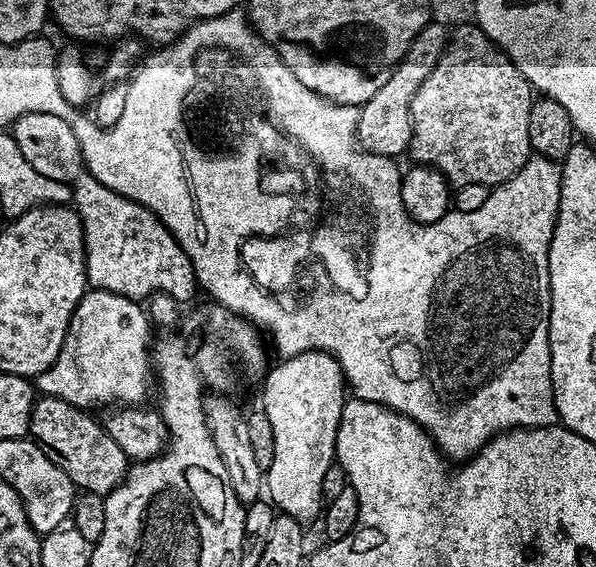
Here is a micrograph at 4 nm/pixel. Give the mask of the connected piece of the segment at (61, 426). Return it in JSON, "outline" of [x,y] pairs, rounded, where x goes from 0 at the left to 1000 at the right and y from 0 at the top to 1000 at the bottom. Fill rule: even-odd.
{"outline":[[[67,698],[54,711],[47,765],[52,778],[67,787],[70,797],[77,797],[77,804],[84,804],[84,811],[91,811],[91,818],[97,818],[97,825],[104,825],[104,832],[111,832],[111,840],[117,840],[122,857],[136,866],[149,864],[159,871],[178,875],[186,864],[198,861],[198,854],[206,847],[208,836],[216,825],[218,811],[205,797],[205,790],[198,790],[198,783],[191,783],[191,776],[185,776],[173,750],[163,739],[159,744],[148,730],[153,728],[146,721],[119,716],[116,709],[102,702]]]}

